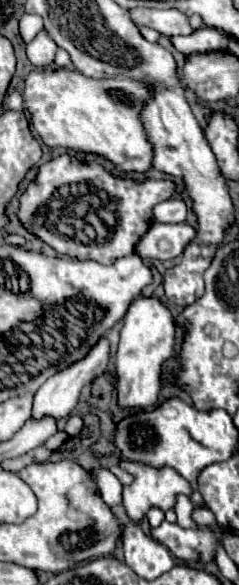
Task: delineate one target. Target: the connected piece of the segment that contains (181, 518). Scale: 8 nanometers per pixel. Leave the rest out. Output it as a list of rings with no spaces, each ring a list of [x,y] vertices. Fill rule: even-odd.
[[[178,494],[174,510],[176,510],[176,516],[178,516],[178,524],[182,524],[182,528],[194,528],[196,526],[196,522],[192,520],[194,504],[190,502],[190,498],[186,494]]]

